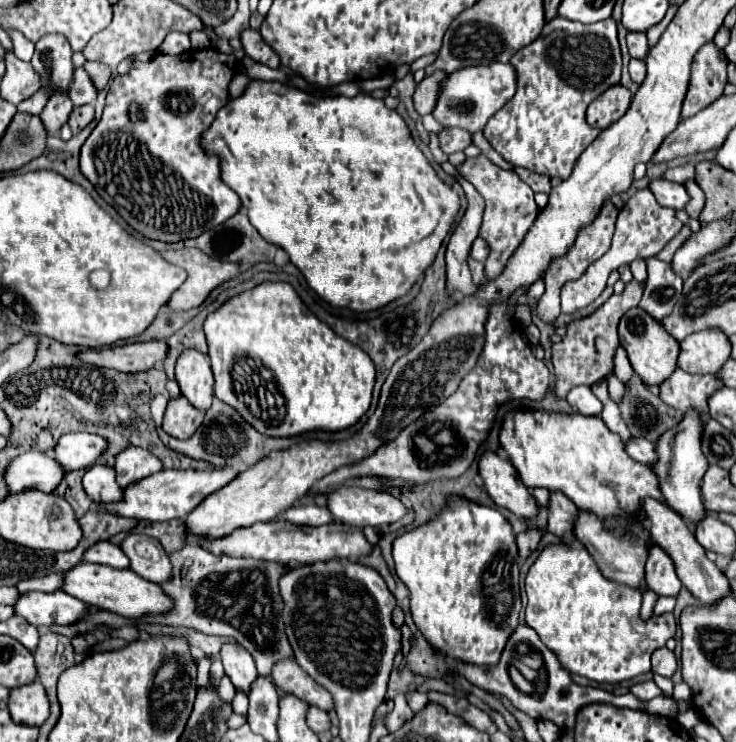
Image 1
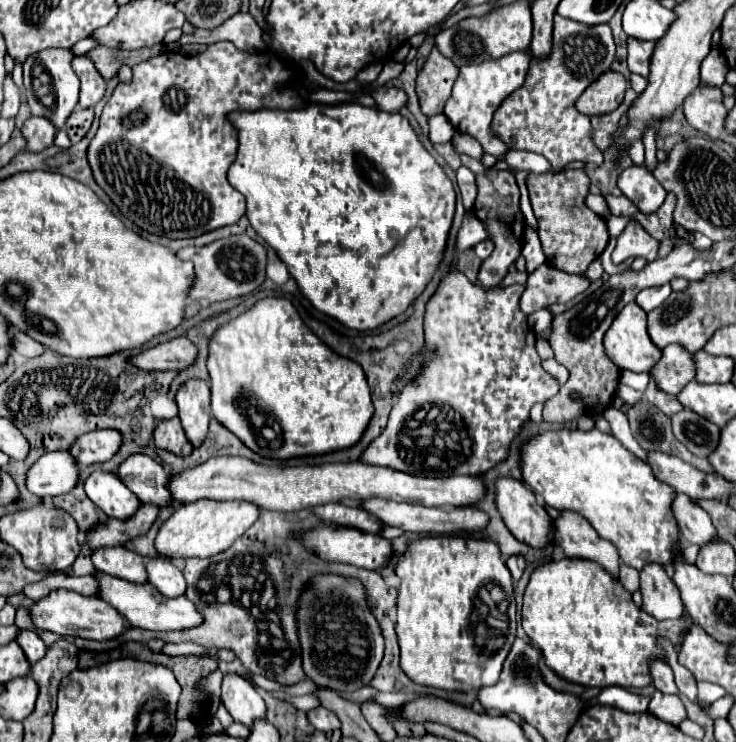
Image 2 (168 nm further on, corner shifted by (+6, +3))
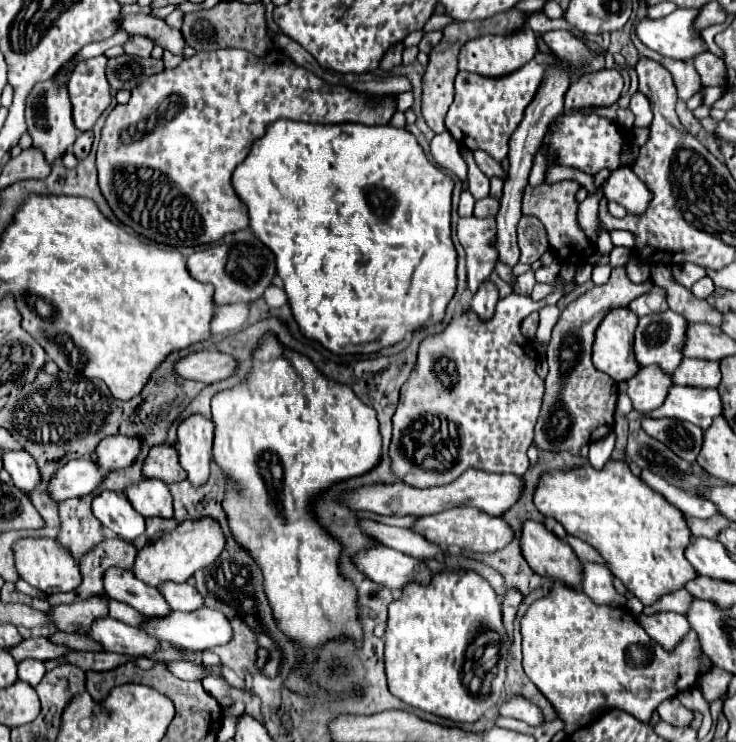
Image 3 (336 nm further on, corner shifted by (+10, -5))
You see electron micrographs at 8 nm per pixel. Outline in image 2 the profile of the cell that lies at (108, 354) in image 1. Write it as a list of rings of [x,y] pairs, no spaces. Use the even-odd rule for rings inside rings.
[[[174,338],[170,342],[158,344],[144,350],[132,358],[132,364],[142,370],[184,370],[192,366],[198,358],[198,348],[188,338]]]

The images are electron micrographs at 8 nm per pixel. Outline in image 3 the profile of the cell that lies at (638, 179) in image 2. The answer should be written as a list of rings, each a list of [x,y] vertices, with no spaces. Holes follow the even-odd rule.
[[[622,166],[610,174],[610,178],[604,182],[604,194],[606,200],[618,202],[628,214],[636,216],[644,214],[652,200],[652,192],[648,186],[644,186],[644,182],[640,182],[630,166]]]

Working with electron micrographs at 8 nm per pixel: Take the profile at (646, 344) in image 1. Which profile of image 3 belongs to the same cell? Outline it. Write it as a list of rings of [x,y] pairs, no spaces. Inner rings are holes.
[[[616,308],[598,326],[594,342],[594,366],[616,382],[630,380],[642,366],[634,356],[634,332],[638,316],[630,308]]]

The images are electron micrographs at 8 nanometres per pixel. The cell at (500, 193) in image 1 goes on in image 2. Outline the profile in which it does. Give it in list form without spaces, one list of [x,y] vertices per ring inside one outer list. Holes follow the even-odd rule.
[[[490,168],[486,176],[476,176],[478,184],[478,196],[474,202],[474,214],[476,218],[486,226],[486,230],[492,236],[492,242],[496,244],[494,252],[482,262],[478,272],[478,284],[482,288],[496,288],[500,286],[502,278],[508,272],[508,266],[520,256],[522,250],[522,236],[524,236],[524,218],[520,212],[520,190],[510,172],[498,172],[496,168]]]

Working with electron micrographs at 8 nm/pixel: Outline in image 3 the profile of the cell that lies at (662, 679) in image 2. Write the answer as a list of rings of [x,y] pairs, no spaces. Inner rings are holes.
[[[668,698],[658,706],[658,714],[664,722],[674,726],[686,726],[692,722],[692,712],[682,706],[678,698]]]

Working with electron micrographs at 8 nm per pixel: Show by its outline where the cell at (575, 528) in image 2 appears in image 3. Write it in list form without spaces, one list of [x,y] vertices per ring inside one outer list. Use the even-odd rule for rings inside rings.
[[[586,562],[582,566],[582,592],[586,592],[594,602],[604,602],[610,606],[624,606],[626,598],[620,596],[612,584],[614,574],[610,572],[608,564],[600,562]]]

